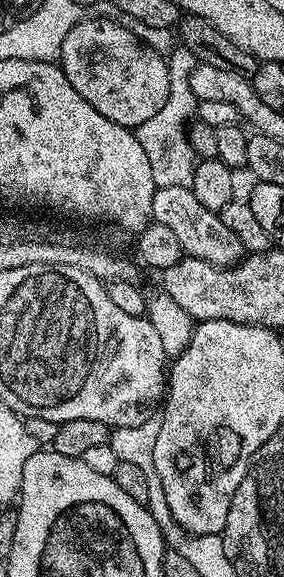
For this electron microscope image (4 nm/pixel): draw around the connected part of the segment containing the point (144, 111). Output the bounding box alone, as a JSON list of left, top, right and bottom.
[59,16,170,130]

